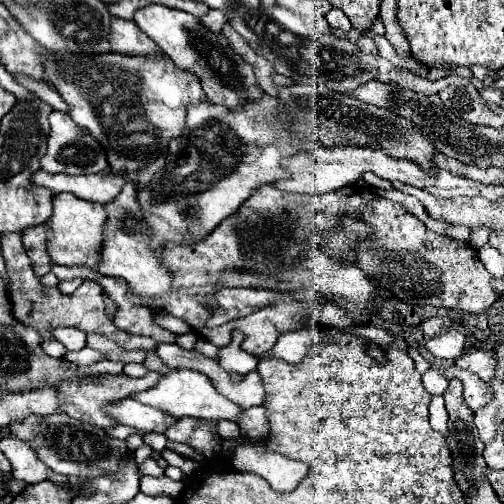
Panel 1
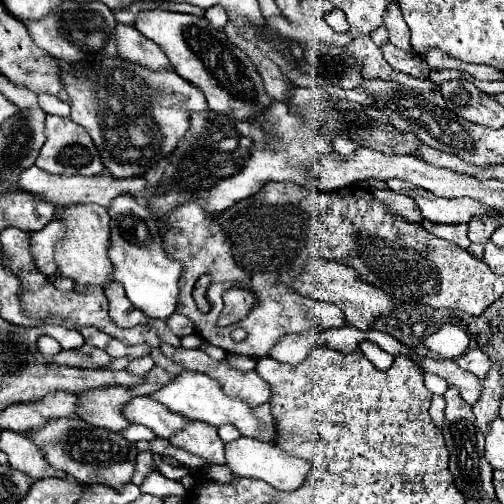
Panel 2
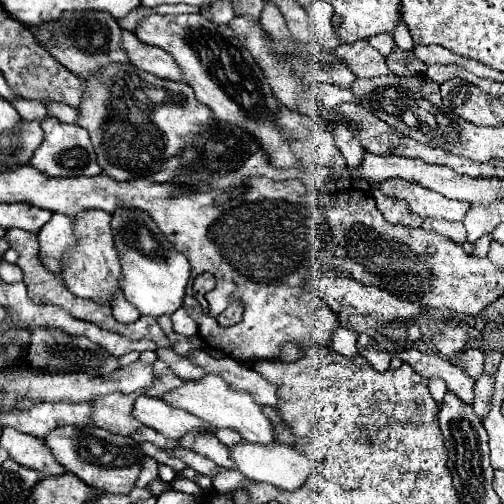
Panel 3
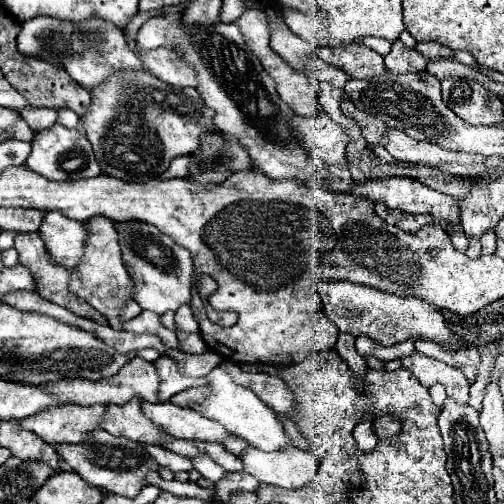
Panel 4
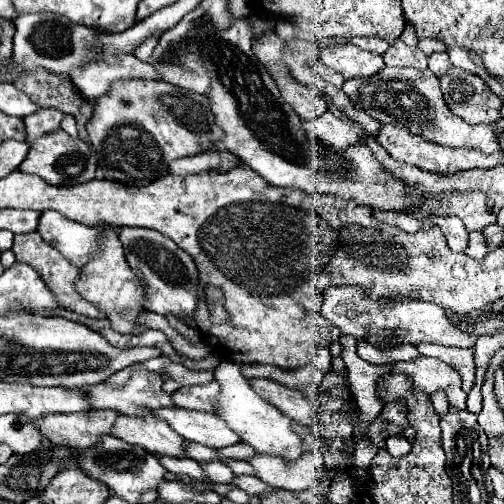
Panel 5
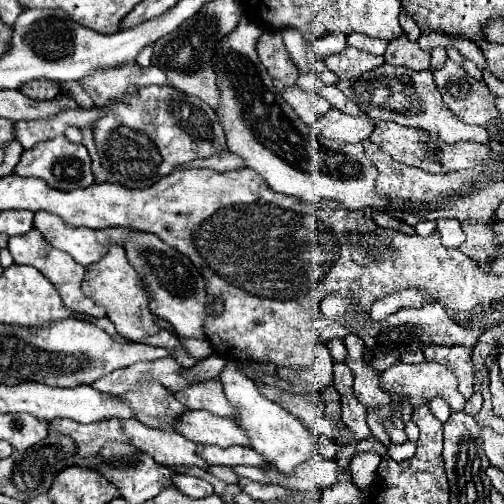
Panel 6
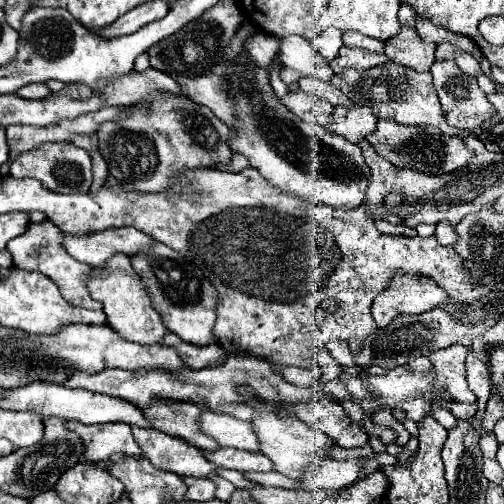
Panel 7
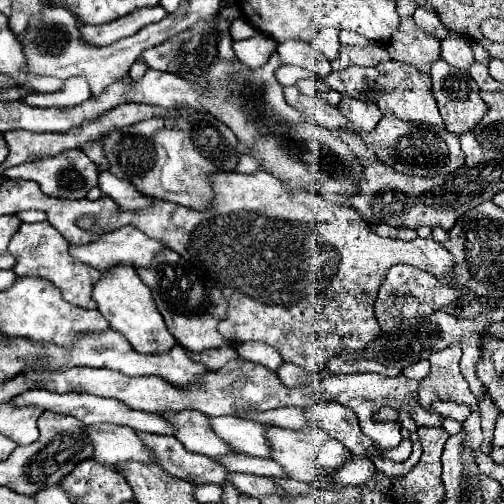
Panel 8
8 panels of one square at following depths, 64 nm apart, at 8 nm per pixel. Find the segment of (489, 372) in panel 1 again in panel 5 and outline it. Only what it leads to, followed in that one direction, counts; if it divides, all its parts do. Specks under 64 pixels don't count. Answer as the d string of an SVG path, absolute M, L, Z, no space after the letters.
M418 344L416 346L420 350L422 356L432 356L438 358L442 362L446 362L448 366L456 368L456 372L462 376L462 388L464 392L472 390L474 384L474 350L468 348L446 348L446 346L438 346L438 344Z

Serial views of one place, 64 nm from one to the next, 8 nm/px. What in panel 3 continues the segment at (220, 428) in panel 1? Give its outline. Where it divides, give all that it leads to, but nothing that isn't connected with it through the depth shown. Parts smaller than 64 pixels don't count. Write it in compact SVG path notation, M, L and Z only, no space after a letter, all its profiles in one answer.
M230 428L218 429L216 436L223 444L228 446L228 448L232 448L232 446L236 446L236 444L242 442L242 436L236 434L236 432Z

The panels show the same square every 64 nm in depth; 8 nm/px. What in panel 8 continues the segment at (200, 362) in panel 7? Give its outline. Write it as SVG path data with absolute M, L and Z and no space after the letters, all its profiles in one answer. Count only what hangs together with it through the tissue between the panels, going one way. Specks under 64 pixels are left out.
M222 348L222 350L210 350L210 352L202 352L202 354L190 354L194 360L208 364L210 370L220 370L224 368L228 362L232 360L242 360L240 354L232 348Z

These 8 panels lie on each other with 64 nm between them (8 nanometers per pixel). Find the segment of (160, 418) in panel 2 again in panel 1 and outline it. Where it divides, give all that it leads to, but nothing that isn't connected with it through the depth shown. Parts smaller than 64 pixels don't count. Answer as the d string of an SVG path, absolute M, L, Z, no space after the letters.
M126 398L110 404L106 408L106 414L116 418L118 424L134 426L144 432L158 432L158 434L164 434L176 422L176 418L168 416L168 412L142 404L136 398Z

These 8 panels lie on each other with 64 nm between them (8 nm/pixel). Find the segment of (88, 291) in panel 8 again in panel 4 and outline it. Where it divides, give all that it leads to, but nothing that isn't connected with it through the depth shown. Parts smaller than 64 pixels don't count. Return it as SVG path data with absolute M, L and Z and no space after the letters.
M32 232L32 234L16 234L14 248L18 250L18 262L24 264L26 268L30 268L30 272L34 274L42 298L46 298L46 300L50 300L50 302L54 302L54 304L60 304L60 306L68 308L70 312L74 312L74 314L78 314L78 316L84 316L84 318L96 320L96 322L100 322L100 324L106 324L106 320L104 320L104 316L102 316L100 312L96 312L88 302L80 300L76 294L70 292L68 282L70 282L72 270L70 270L70 268L64 268L64 266L56 264L56 260L52 260L52 256L48 254L44 242L40 240L40 236L38 236L36 232Z

